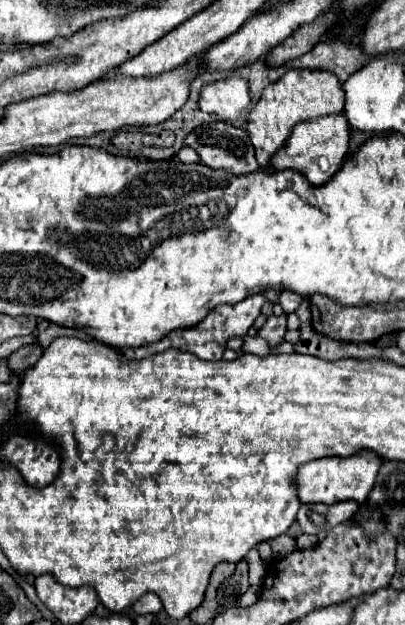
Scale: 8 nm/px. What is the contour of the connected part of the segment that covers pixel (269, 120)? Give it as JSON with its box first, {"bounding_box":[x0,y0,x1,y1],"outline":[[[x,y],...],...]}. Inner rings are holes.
{"bounding_box":[247,69,345,173],"outline":[[[289,69],[281,79],[277,79],[275,83],[269,83],[263,89],[261,99],[255,103],[255,107],[247,115],[247,133],[255,147],[259,167],[269,173],[273,171],[269,167],[269,159],[273,157],[275,151],[283,147],[295,123],[311,119],[311,117],[319,117],[319,115],[341,113],[343,107],[345,107],[345,93],[341,91],[337,77],[329,71]]]}

